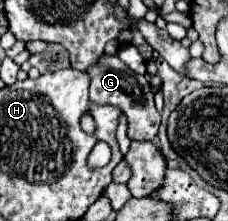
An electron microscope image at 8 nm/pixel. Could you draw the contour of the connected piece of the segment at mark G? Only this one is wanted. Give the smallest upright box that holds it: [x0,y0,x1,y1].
[88,54,160,140]

